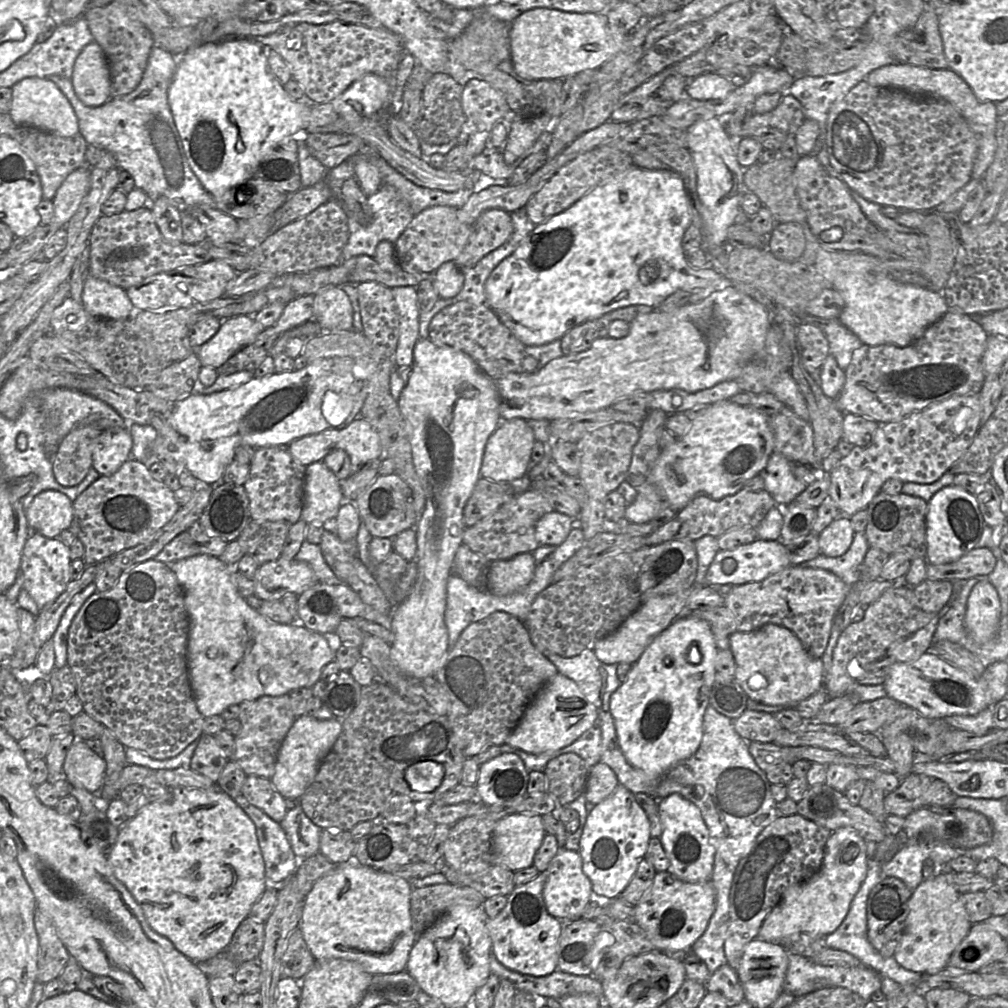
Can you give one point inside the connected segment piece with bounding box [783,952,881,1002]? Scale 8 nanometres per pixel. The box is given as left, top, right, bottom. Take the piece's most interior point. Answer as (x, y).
(804, 975)

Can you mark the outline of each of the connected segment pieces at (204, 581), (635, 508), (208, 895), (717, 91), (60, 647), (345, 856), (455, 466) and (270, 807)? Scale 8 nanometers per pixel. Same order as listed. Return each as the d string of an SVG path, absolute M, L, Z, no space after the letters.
M198 554L168 565L184 592L189 620L186 647L188 675L196 706L203 717L220 715L230 705L239 705L261 696L281 696L298 688L311 688L320 679L323 667L334 660L336 641L331 637L311 631L297 620L289 624L270 621L250 607L233 582L233 566L218 557Z
M645 482L636 489L637 496L631 504L627 505L624 518L629 523L647 523L657 515L662 498L651 482Z
M192 787L171 788L170 799L167 801L149 802L133 818L129 818L119 828L116 843L107 855L114 876L125 885L135 901L143 910L149 926L159 935L167 938L184 956L200 963L224 952L232 940L240 923L250 916L253 904L271 885L265 876L265 863L257 839L253 821L243 809L222 790L205 790Z
M704 73L689 81L686 96L700 101L724 99L733 86L729 79L717 73Z
M91 582L76 594L65 610L60 623L52 636L55 651L55 669L60 669L67 664L67 641L70 625L84 602L97 591L95 582Z
M322 829L320 852L335 864L349 861L353 857L356 841L350 831Z
M419 338L416 342L412 372L397 403L409 427L413 464L425 492L425 507L415 526L417 576L408 596L391 613L394 641L390 645L390 658L403 674L422 679L434 676L448 653L448 631L444 621L446 587L455 553L463 544L463 511L480 477L487 440L502 420L496 380L481 371L466 353L435 345L429 338Z
M249 775L242 786L241 794L271 819L280 823L287 812L285 798L275 789L271 779Z

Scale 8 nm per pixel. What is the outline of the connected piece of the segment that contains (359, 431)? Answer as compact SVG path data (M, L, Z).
M362 416L354 419L349 425L341 429L328 429L322 432L299 438L288 445L291 455L302 465L308 466L322 461L332 451L342 449L346 451L351 461L351 474L358 472L367 462L383 457L384 451L380 437L370 423Z

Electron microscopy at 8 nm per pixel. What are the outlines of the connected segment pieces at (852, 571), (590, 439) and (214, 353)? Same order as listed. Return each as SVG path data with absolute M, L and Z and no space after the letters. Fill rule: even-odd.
M857 532L845 554L839 557L828 557L820 554L813 560L800 565L829 571L839 577L848 588L851 588L860 580L859 567L869 548L865 533Z
M615 422L588 432L577 441L581 461L578 477L585 487L586 501L581 505L579 518L573 519L572 528L581 529L586 541L606 531L605 498L625 480L632 450L638 439L639 427L631 423Z
M237 315L223 320L218 332L195 349L201 366L218 369L238 350L253 343L261 331L253 315Z

